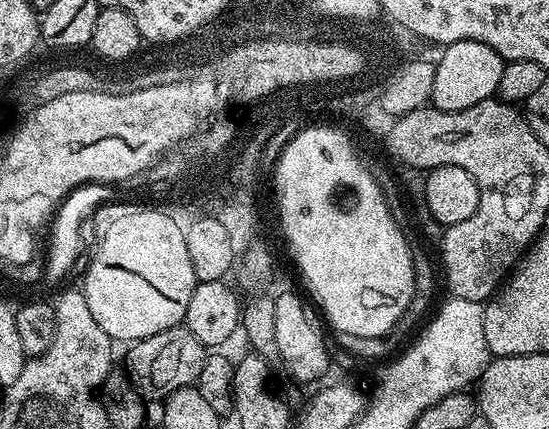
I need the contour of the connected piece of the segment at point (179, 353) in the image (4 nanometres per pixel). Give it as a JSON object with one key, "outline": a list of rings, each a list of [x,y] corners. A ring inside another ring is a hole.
{"outline":[[[184,327],[159,331],[147,339],[132,342],[128,349],[129,358],[126,359],[124,368],[129,380],[146,398],[164,399],[184,385],[196,386],[207,356],[207,346],[199,343],[199,339],[195,339],[195,335],[191,335],[191,331]]]}

